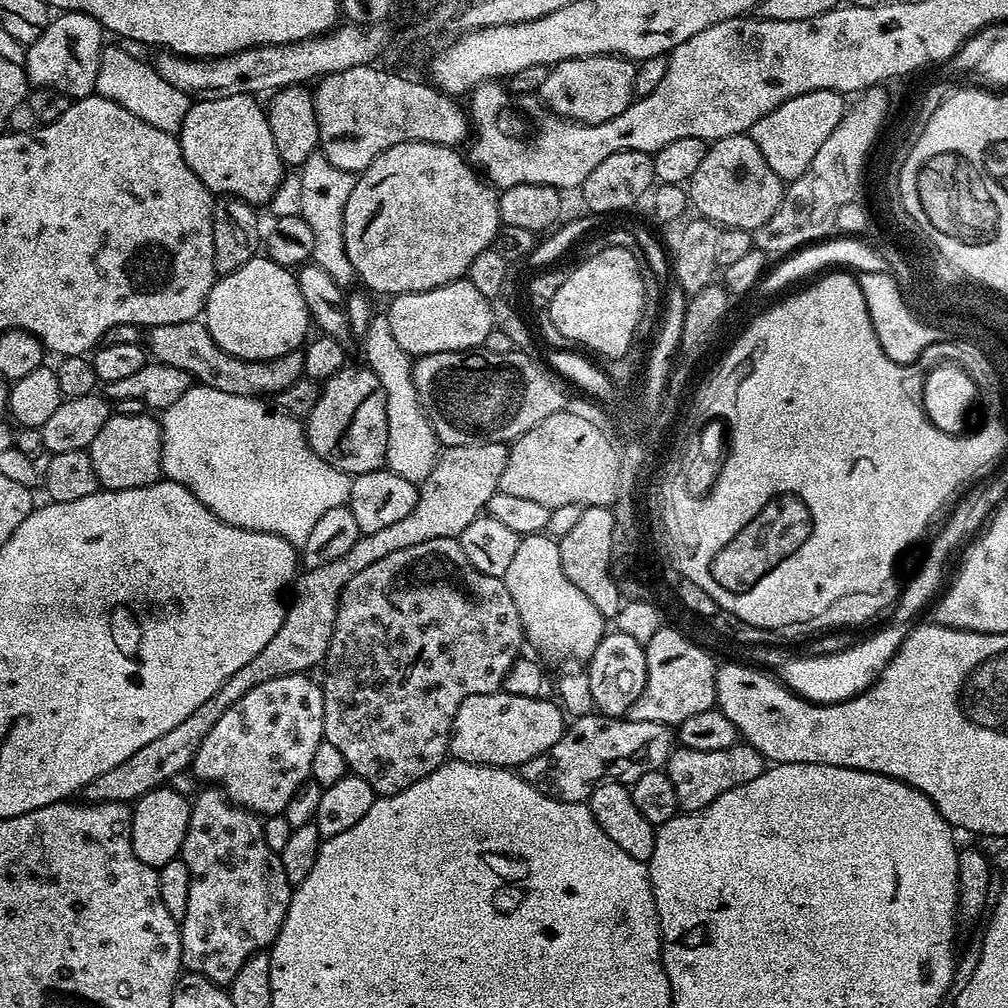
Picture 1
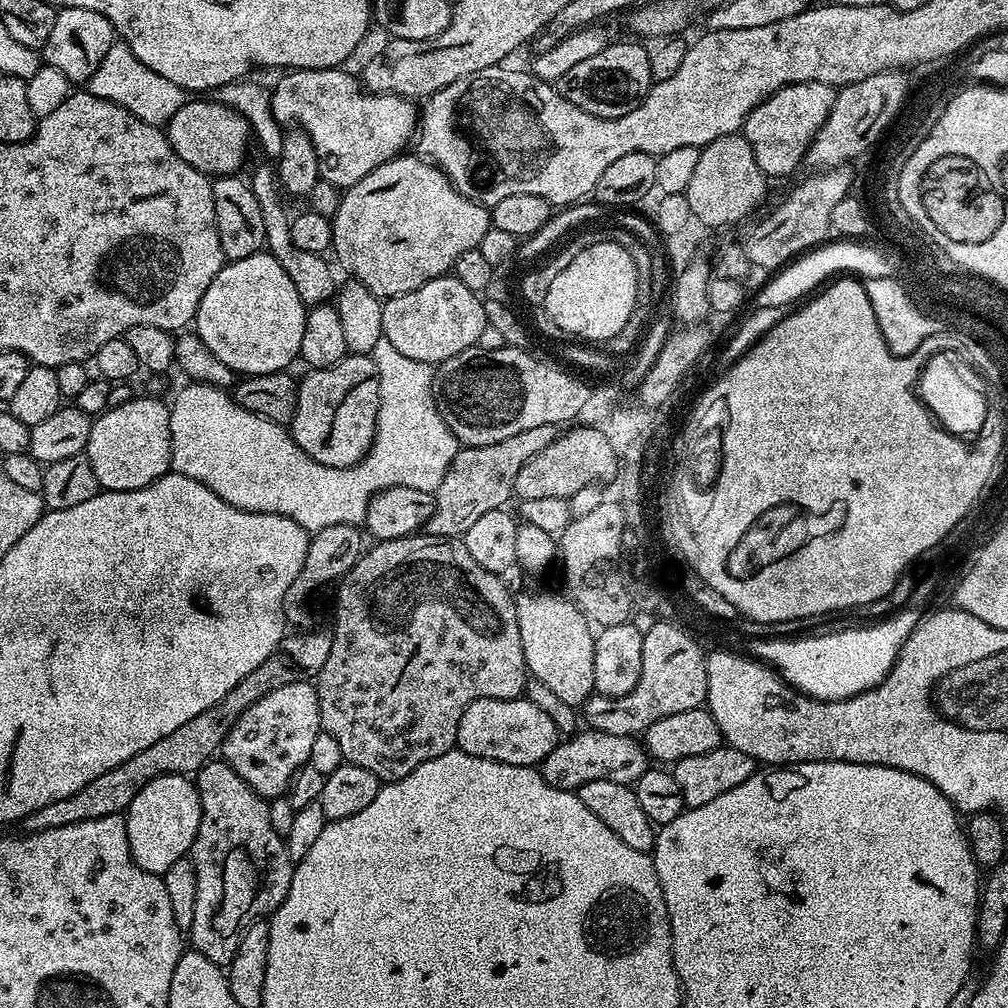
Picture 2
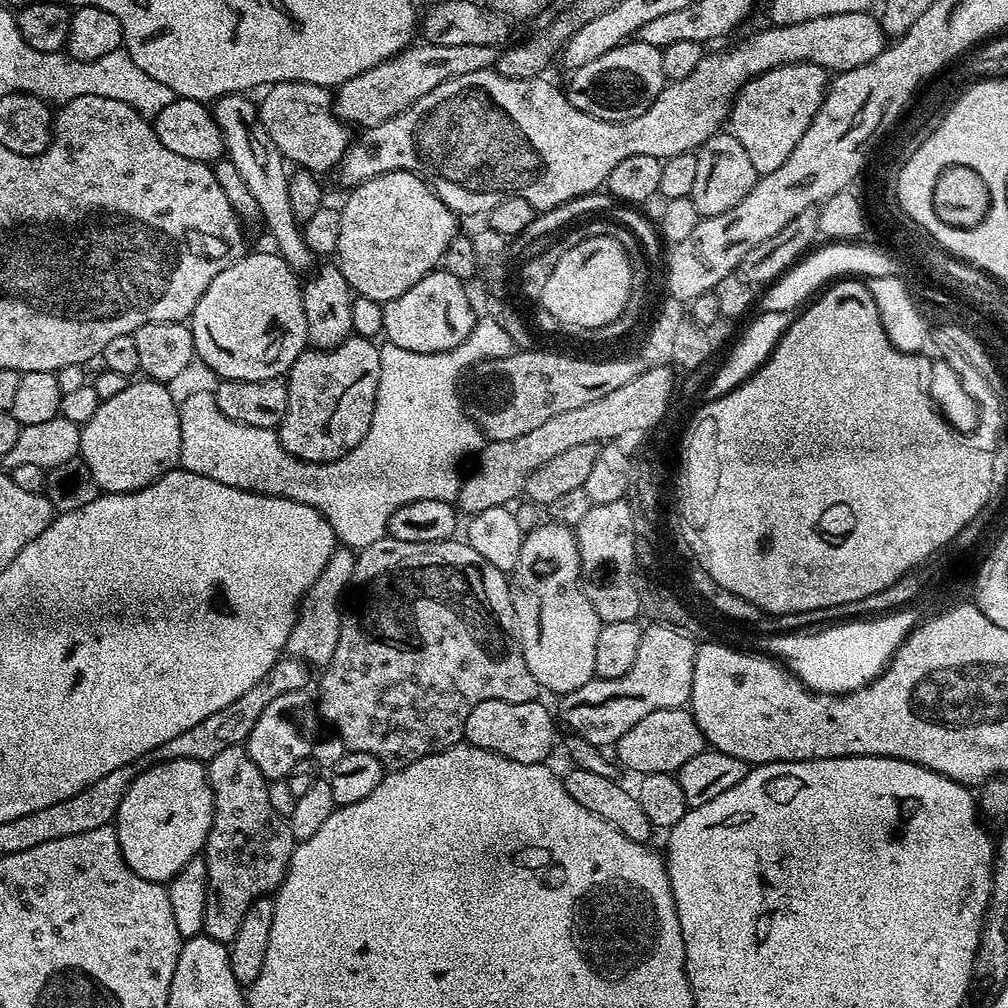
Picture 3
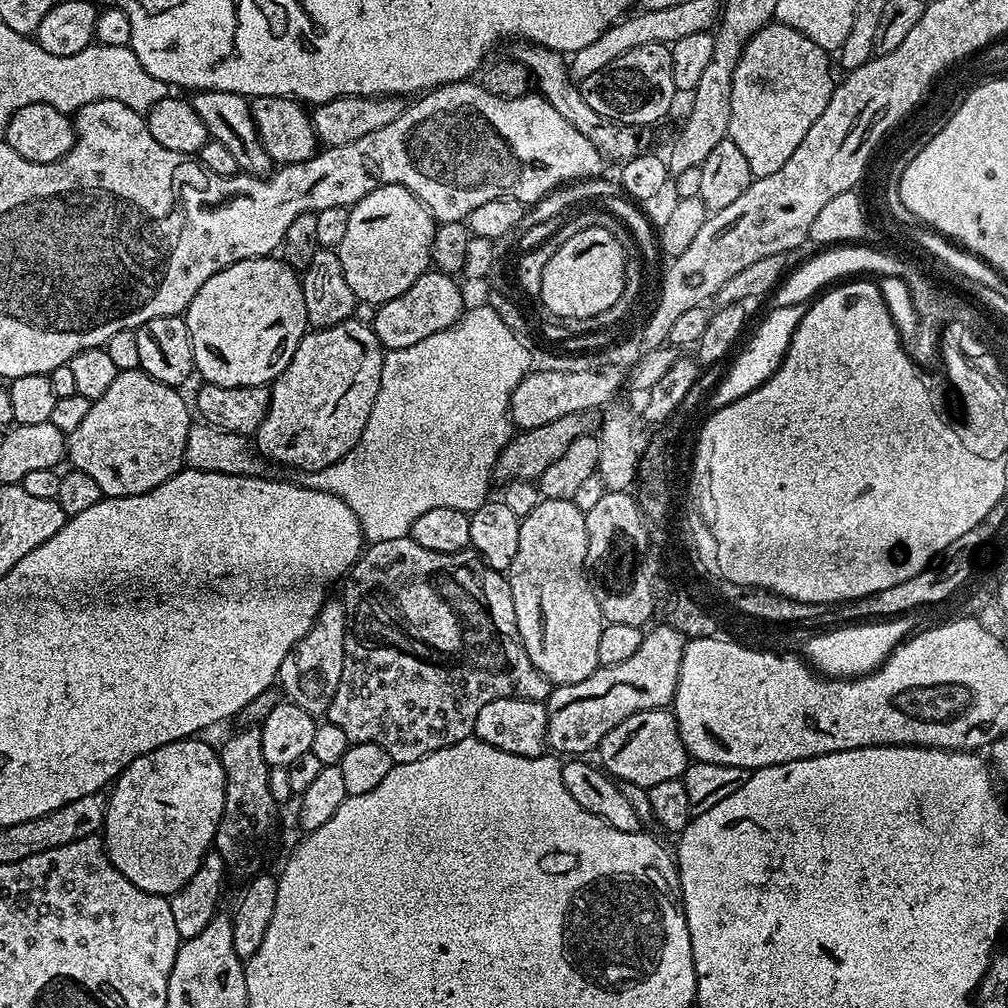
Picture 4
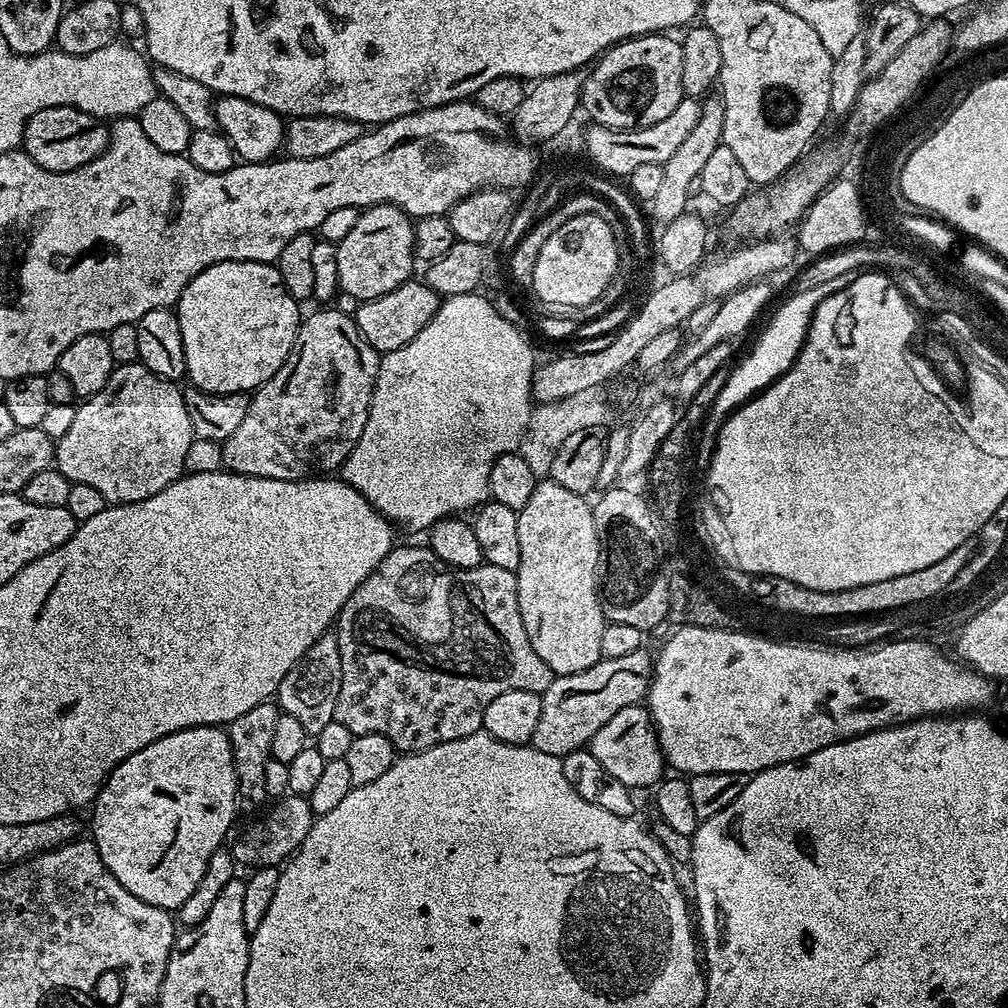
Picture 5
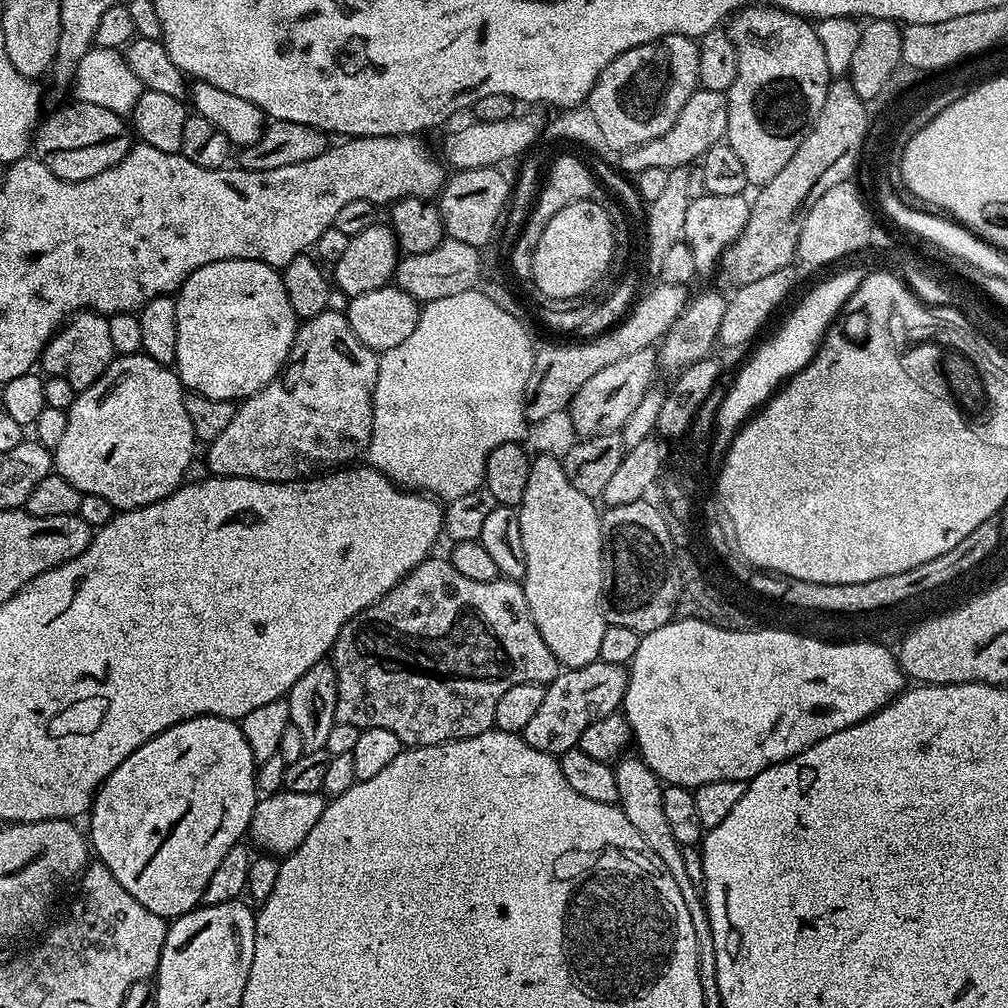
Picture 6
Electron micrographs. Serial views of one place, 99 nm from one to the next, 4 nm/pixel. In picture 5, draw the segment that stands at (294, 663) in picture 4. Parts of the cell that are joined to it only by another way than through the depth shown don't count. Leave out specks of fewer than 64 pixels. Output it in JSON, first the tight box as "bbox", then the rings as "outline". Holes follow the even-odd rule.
{"bbox":[275,634,342,738],"outline":[[[325,634],[318,638],[318,642],[314,642],[314,646],[310,646],[310,650],[306,650],[306,654],[293,666],[290,674],[282,678],[275,699],[283,715],[294,717],[302,725],[304,733],[315,738],[318,730],[323,730],[334,719],[341,686],[342,654],[338,650],[335,635]]]}

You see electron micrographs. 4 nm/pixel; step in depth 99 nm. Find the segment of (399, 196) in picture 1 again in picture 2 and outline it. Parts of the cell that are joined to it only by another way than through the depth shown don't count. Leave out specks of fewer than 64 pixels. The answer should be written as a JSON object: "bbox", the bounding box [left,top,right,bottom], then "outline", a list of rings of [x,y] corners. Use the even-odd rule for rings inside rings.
{"bbox":[331,154,490,298],"outline":[[[401,154],[387,160],[386,163],[378,165],[374,170],[370,170],[370,174],[366,174],[366,178],[362,178],[354,186],[350,186],[339,197],[339,204],[336,208],[335,215],[331,217],[332,222],[332,247],[331,251],[336,252],[335,263],[345,268],[347,275],[362,285],[366,286],[379,298],[387,298],[390,296],[401,296],[407,292],[418,290],[418,286],[422,286],[426,282],[430,282],[434,278],[451,273],[455,269],[458,258],[462,254],[466,254],[471,248],[479,248],[482,242],[482,234],[486,234],[490,227],[490,212],[485,205],[477,202],[473,197],[464,196],[453,186],[443,170],[436,167],[435,164],[421,158],[419,155]]]}

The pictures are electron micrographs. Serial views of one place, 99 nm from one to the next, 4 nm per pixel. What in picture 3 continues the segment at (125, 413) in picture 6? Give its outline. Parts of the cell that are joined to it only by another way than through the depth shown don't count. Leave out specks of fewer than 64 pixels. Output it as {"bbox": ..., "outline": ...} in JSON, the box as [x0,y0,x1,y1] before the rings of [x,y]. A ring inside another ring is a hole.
{"bbox":[79,378,182,493],"outline":[[[136,378],[128,383],[126,390],[114,394],[114,398],[101,400],[94,418],[80,429],[79,459],[90,466],[94,482],[98,482],[101,493],[137,492],[156,483],[158,478],[173,471],[179,465],[182,450],[182,426],[177,397],[167,392],[165,385],[158,380]]]}

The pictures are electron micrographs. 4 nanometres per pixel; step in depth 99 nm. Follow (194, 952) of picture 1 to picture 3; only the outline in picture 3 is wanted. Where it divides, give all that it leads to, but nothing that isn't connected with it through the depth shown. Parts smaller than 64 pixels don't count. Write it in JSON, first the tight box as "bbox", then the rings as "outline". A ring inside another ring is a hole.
{"bbox":[202,744,294,945],"outline":[[[244,744],[230,746],[227,750],[214,754],[214,758],[207,761],[206,767],[208,781],[216,799],[216,809],[202,853],[208,871],[208,901],[203,935],[222,944],[231,945],[233,938],[238,934],[238,926],[242,926],[242,918],[246,918],[246,910],[250,910],[252,902],[259,896],[275,893],[280,887],[288,873],[294,841],[287,819],[280,816],[278,810],[274,810],[274,806],[270,806],[269,781],[264,779],[262,770],[254,766]]]}

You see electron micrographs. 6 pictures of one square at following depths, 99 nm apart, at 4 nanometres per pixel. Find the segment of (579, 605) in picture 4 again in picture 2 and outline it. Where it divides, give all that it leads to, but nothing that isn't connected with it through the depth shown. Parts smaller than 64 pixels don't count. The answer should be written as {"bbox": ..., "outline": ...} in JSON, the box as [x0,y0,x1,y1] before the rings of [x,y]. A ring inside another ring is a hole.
{"bbox":[516,592,594,706],"outline":[[[536,592],[533,596],[519,597],[516,606],[516,619],[522,638],[522,654],[530,676],[545,683],[552,693],[563,702],[573,706],[582,706],[594,692],[594,635],[593,625],[580,611],[575,600],[567,595],[559,596],[556,592]]]}

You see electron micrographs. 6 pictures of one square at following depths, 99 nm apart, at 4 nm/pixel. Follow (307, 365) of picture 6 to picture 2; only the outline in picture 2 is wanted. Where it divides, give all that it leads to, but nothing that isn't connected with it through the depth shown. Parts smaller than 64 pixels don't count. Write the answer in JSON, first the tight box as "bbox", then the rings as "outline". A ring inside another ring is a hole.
{"bbox":[290,355,382,468],"outline":[[[371,355],[344,356],[334,366],[313,368],[305,371],[305,376],[299,377],[296,389],[296,409],[290,425],[294,442],[314,458],[314,462],[334,466],[335,468],[349,468],[362,459],[372,449],[372,439],[378,431],[378,410],[382,406],[380,398],[380,379],[376,363]]]}

